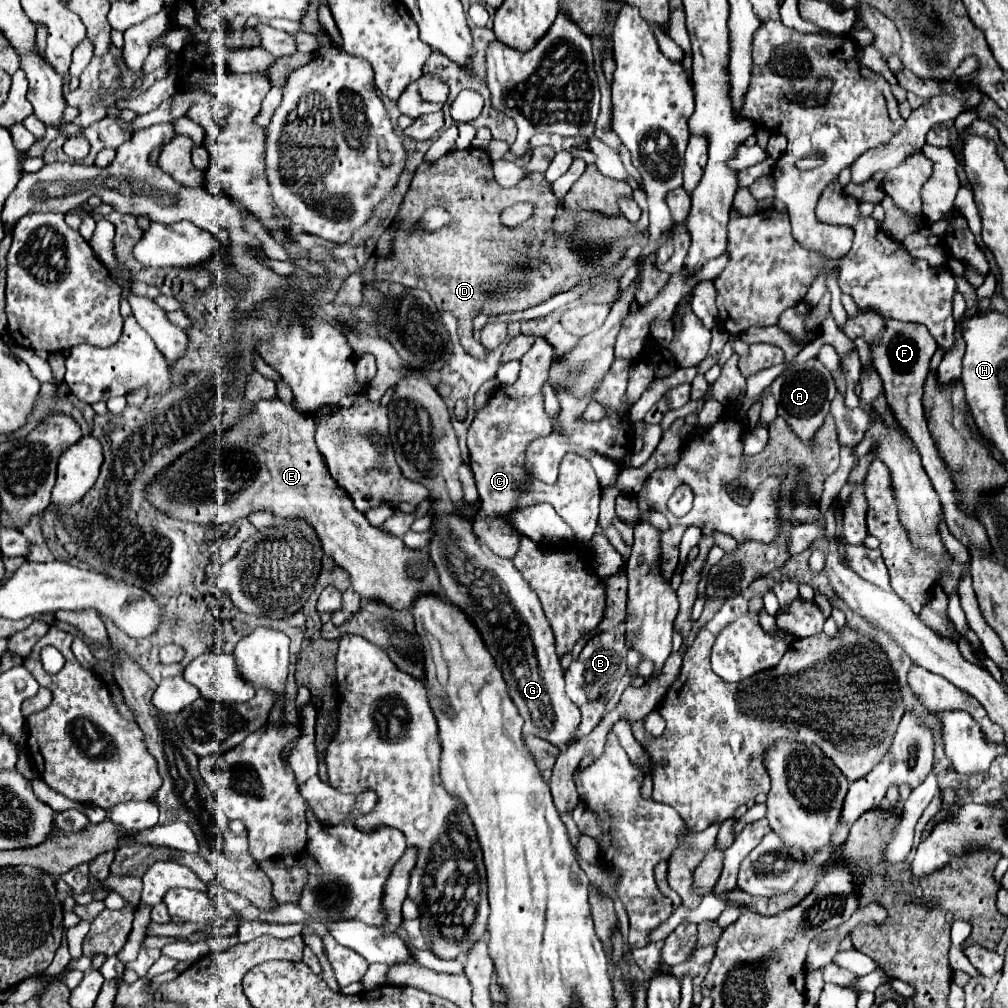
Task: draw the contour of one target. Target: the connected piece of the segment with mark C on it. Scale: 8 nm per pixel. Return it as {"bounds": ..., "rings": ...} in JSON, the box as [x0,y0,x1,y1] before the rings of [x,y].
{"bounds":[468,338,600,558],"rings":[[[536,338],[532,348],[522,356],[520,376],[512,386],[498,386],[484,408],[474,416],[468,428],[470,468],[476,478],[478,494],[482,500],[480,510],[474,516],[476,536],[498,556],[514,558],[520,534],[510,524],[514,510],[528,508],[532,504],[552,504],[558,516],[574,528],[574,534],[582,542],[590,542],[594,528],[598,526],[598,502],[600,484],[594,468],[582,456],[566,454],[560,464],[560,474],[554,484],[544,484],[532,478],[526,470],[526,450],[532,440],[548,436],[552,424],[546,422],[542,388],[548,382],[548,370],[552,364],[552,348],[546,340]]]}

